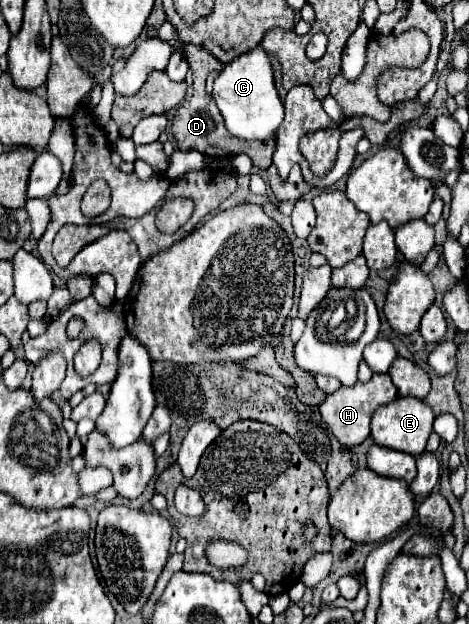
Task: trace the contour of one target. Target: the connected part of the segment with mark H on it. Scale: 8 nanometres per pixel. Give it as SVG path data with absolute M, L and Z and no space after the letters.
M374 373L370 381L362 383L356 381L352 387L338 387L334 393L326 395L324 403L320 403L320 415L326 421L326 425L330 427L330 431L334 433L334 437L342 443L342 445L360 445L368 435L370 435L370 417L376 411L376 407L386 405L390 401L394 401L398 397L396 385L392 383L392 379L388 375L378 375Z

